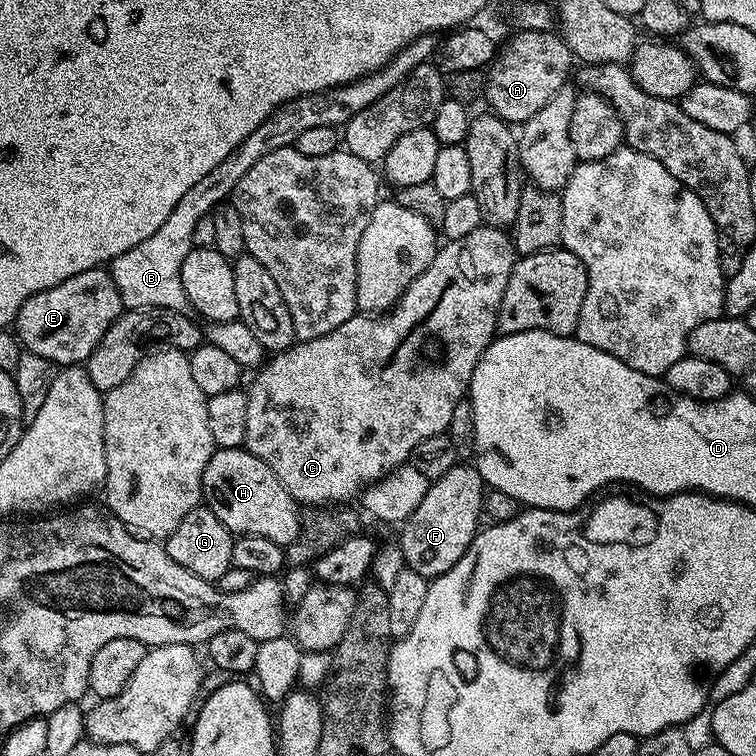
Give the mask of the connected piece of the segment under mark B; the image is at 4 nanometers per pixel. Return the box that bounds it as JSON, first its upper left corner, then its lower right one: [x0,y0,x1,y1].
[110,35,438,313]

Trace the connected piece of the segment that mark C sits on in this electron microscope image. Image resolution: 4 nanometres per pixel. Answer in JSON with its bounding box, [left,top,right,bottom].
[243,226,518,506]

